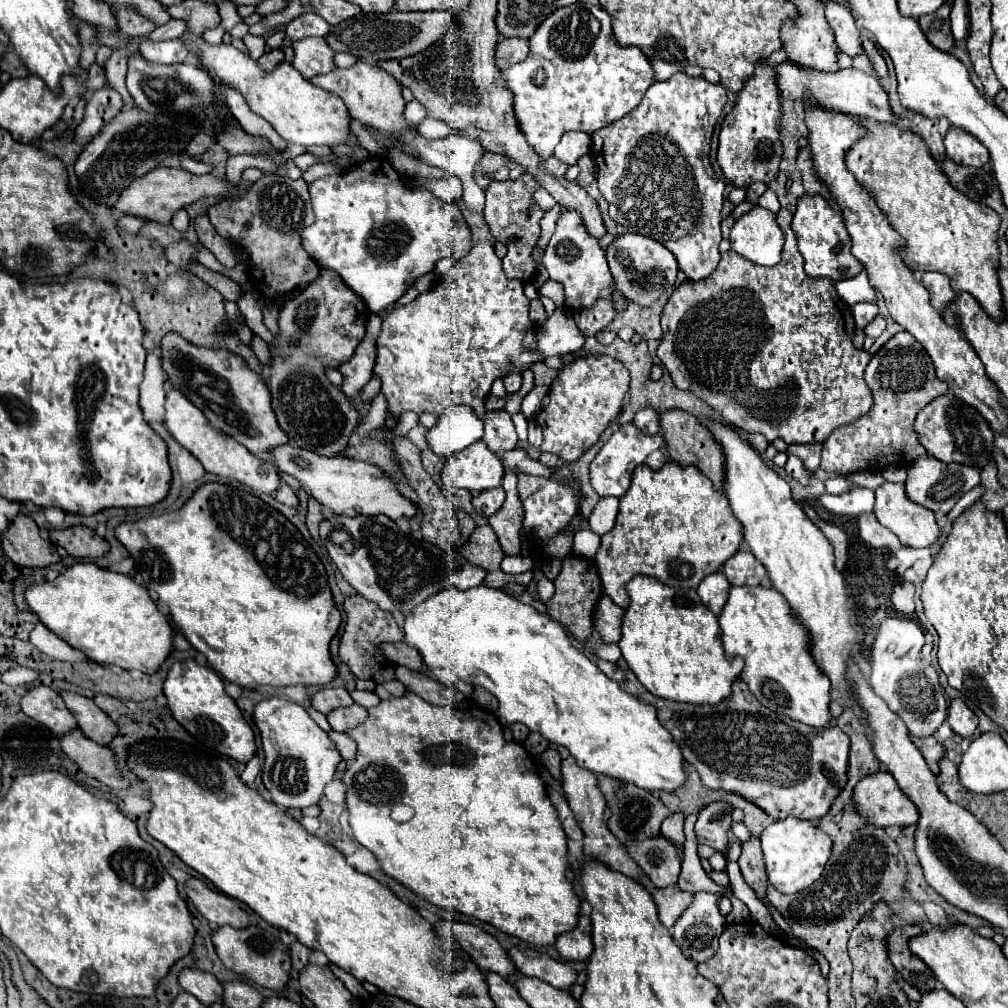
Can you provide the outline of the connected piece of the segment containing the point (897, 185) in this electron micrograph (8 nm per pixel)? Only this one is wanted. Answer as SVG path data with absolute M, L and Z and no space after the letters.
M859 118L857 122L859 122L861 128L865 130L865 136L863 136L861 140L857 140L857 142L847 150L847 154L845 154L845 164L847 164L847 168L849 168L851 172L855 172L857 182L859 182L859 184L861 184L861 186L863 186L863 188L865 188L865 190L875 198L877 206L879 206L881 212L887 216L891 228L893 228L895 232L899 232L899 236L905 240L905 244L897 248L897 252L899 252L899 256L903 258L905 266L907 266L909 270L913 270L913 272L925 272L925 270L937 270L937 272L943 272L945 276L951 278L951 286L953 286L953 290L955 290L957 294L961 294L961 292L969 292L969 294L971 294L973 298L977 298L977 302L979 302L979 304L989 312L991 318L1003 318L1005 314L1003 314L1003 308L1001 308L1001 288L999 288L999 280L997 280L997 264L999 264L997 230L999 230L999 224L1001 224L997 212L991 210L991 208L987 208L987 206L983 206L983 204L975 204L973 200L969 200L967 196L963 196L959 190L955 190L955 188L947 182L947 176L943 176L943 172L941 172L937 160L929 154L929 150L927 150L927 146L925 146L923 138L917 136L915 132L911 132L911 130L901 130L901 128L897 128L895 124L877 122L877 120L869 120L869 118Z

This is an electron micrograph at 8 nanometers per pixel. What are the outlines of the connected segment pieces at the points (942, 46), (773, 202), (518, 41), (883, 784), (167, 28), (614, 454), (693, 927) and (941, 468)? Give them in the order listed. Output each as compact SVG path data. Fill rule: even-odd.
M945 2L937 12L919 18L921 30L927 36L927 40L943 52L951 52L955 44L951 34L951 24L949 24L949 10L951 10L951 2Z
M765 190L757 204L763 206L763 208L767 208L767 210L771 210L771 212L775 212L775 214L777 214L779 208L781 208L781 206L779 206L779 200L777 200L777 196L775 196L773 190Z
M504 38L496 47L495 66L505 68L505 64L514 64L527 58L527 40L523 38Z
M875 772L861 778L851 800L855 812L875 828L909 826L917 822L915 806L903 796L889 772Z
M169 20L165 26L156 27L146 38L153 41L171 40L171 38L179 38L185 30L187 30L185 20Z
M623 424L617 432L611 434L611 438L605 442L597 458L591 462L591 486L599 496L615 496L621 498L631 484L631 474L639 464L649 464L651 468L661 468L663 462L667 462L667 456L663 452L663 438L659 434L647 436L641 434L635 424Z
M695 894L695 902L673 926L673 940L695 962L705 962L717 952L717 938L725 930L725 918L717 908L717 894Z
M923 456L915 460L915 464L907 466L907 482L905 482L905 492L907 498L919 506L925 506L937 514L947 514L955 502L975 488L979 484L979 470L977 468L967 468L963 464L945 464L935 460L933 456Z

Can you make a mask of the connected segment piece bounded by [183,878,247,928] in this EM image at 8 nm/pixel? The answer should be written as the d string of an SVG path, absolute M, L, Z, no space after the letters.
M189 878L185 882L185 894L193 902L193 906L213 924L217 926L235 926L245 928L247 926L247 912L231 898L227 898L221 892L211 890L203 880Z

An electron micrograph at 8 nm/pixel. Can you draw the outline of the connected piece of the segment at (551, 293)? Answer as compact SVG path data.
M547 280L547 282L539 288L539 292L541 292L543 296L551 298L551 300L555 302L555 306L557 306L557 308L559 308L559 306L563 306L563 286L561 286L559 282Z

